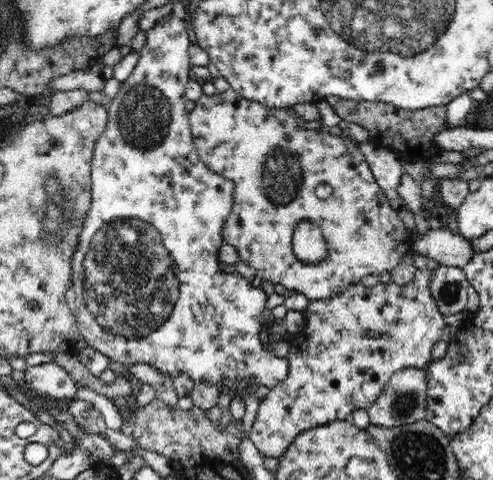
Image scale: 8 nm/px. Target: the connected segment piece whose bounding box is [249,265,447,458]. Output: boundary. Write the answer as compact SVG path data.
M431 265L423 271L418 271L415 278L408 285L396 285L395 283L382 284L378 283L373 288L363 287L361 283L356 286L346 287L345 290L334 299L328 299L324 302L318 300L311 302L302 312L305 319L305 328L302 332L296 334L294 339L289 340L290 352L286 358L287 376L286 380L280 381L270 393L260 401L258 412L250 430L249 438L252 440L260 454L265 457L278 458L282 453L286 452L286 448L291 444L299 433L305 432L307 429L316 428L337 420L348 420L351 418L352 412L358 408L368 409L371 404L381 397L382 392L387 387L391 376L398 371L410 367L425 367L431 360L430 352L436 346L436 342L440 342L442 338L442 330L447 326L444 322L444 316L439 311L436 301L433 299L430 291L430 282L434 275L434 266Z

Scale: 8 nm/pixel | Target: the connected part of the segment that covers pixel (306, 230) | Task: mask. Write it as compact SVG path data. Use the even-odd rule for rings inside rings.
M312 222L298 224L294 230L292 247L303 264L321 264L322 260L328 258L322 231Z

